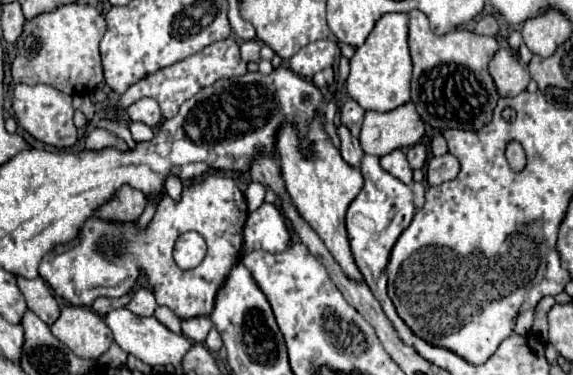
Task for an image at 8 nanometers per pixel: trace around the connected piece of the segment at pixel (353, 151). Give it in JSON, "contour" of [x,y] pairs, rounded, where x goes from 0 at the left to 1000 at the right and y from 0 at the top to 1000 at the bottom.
{"contour":[[[597,328],[586,339],[586,355],[593,365],[593,408],[600,419],[604,435],[611,435],[614,445],[625,445],[628,440],[628,424],[635,413],[635,403],[628,397],[628,381],[625,371],[607,349],[607,339],[600,339]]]}

